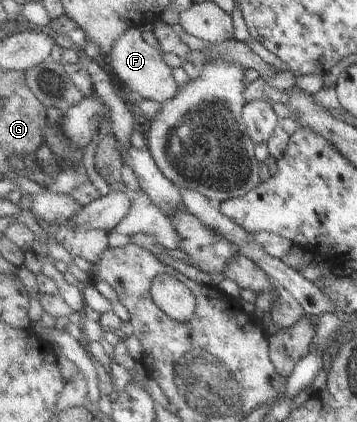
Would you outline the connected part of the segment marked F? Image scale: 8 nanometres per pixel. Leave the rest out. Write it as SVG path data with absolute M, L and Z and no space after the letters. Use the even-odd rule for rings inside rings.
M131 28L114 43L111 53L106 58L107 67L127 89L138 92L143 99L164 104L176 97L180 86L172 77L171 68L162 61L162 53L143 39L140 29Z

